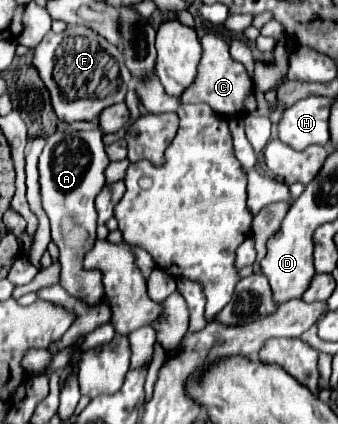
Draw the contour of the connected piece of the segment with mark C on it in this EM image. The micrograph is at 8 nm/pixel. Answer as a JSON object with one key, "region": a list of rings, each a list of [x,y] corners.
{"region":[[[205,34],[201,38],[202,56],[197,68],[195,82],[183,92],[181,102],[207,102],[217,114],[223,116],[237,116],[245,112],[243,100],[253,92],[253,81],[247,76],[243,64],[235,62],[229,53],[229,46],[217,34]]]}

